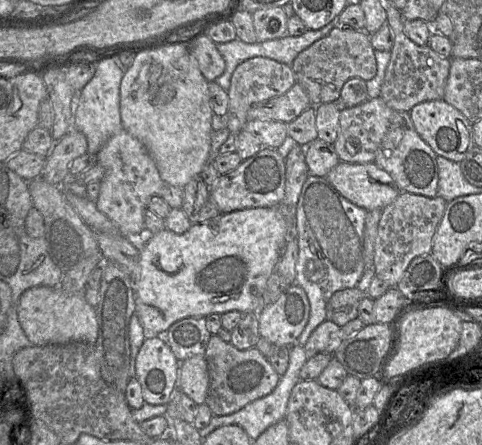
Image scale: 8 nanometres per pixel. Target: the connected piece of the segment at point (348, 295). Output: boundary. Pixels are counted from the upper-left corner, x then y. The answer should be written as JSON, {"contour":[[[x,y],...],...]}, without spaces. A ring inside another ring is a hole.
{"contour":[[[357,287],[346,288],[335,292],[326,305],[326,320],[339,327],[358,317],[358,308],[366,293]]]}

